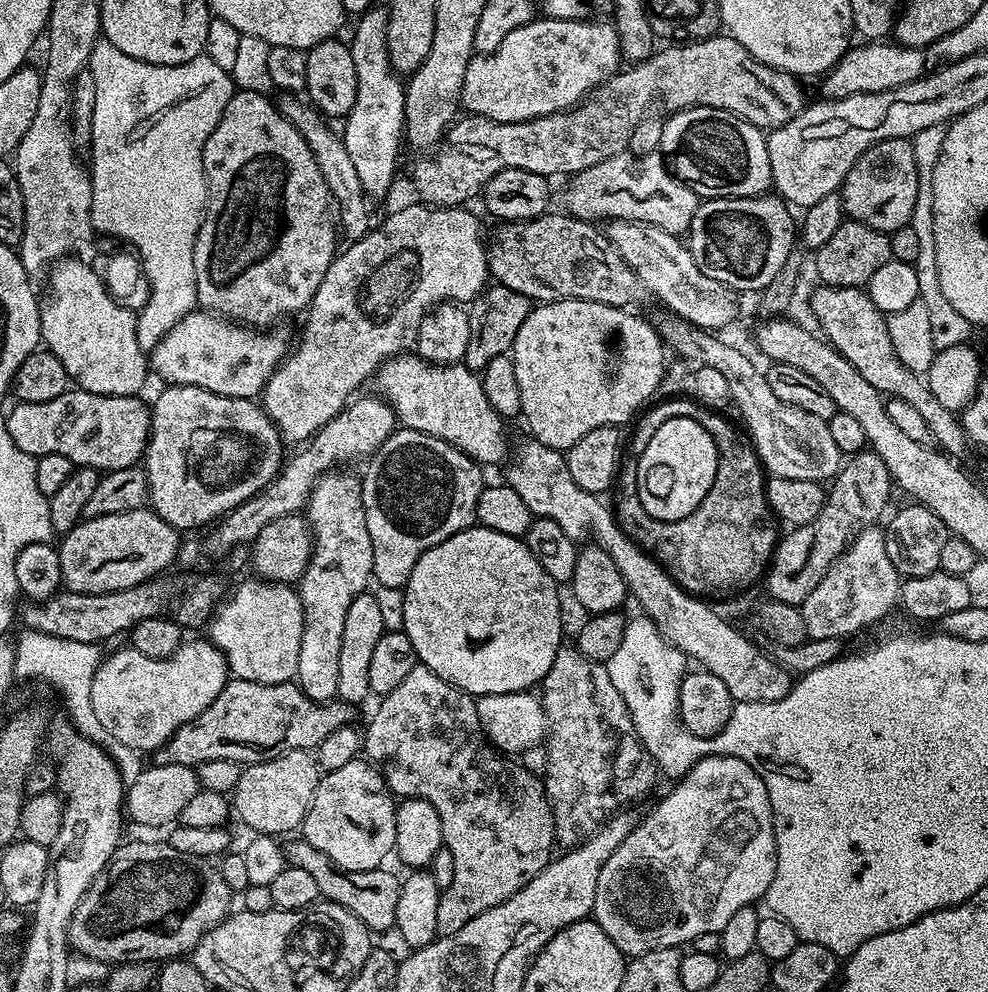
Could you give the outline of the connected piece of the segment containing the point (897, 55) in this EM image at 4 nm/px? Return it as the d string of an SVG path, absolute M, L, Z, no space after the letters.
M860 42L857 48L856 45L849 47L841 60L826 73L819 95L829 100L841 100L859 92L885 92L906 86L925 75L929 65L924 55L921 49L906 48L899 42Z

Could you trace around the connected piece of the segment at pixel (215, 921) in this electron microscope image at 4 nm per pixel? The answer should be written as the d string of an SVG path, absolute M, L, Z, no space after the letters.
M132 840L128 844L127 841L121 843L120 847L114 850L110 862L100 871L98 878L94 878L94 882L90 886L90 890L82 898L82 902L78 902L78 910L74 910L74 918L71 924L68 925L68 942L73 953L89 956L109 966L139 964L141 962L163 962L165 960L184 958L191 953L197 942L206 933L214 930L214 926L218 926L230 915L234 908L232 900L234 900L234 894L230 890L230 886L226 886L219 867L215 863L209 862L205 857L178 854L178 850L174 850L167 842L155 844L152 840Z

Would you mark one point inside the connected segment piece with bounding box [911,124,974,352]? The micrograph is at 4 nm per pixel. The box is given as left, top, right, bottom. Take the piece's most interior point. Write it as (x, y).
(948, 328)

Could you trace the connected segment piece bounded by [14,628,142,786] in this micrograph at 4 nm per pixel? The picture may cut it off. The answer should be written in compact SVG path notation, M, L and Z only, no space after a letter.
M24 628L14 636L16 653L14 654L15 675L24 680L45 680L53 684L64 695L64 708L68 711L67 719L77 732L98 745L105 748L112 755L112 761L118 766L120 777L125 785L132 785L138 778L142 767L141 753L135 748L126 746L98 722L98 714L94 714L94 706L90 698L90 690L94 686L94 674L100 668L102 648L99 644L90 642L76 642L70 638L58 638L54 634L42 634L42 630Z

